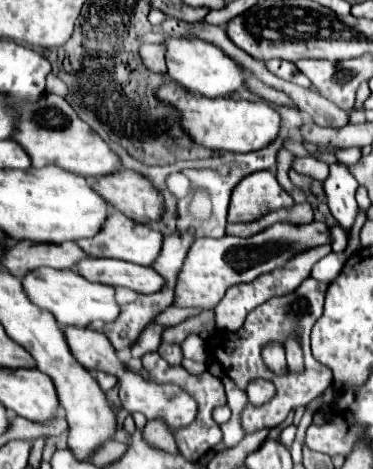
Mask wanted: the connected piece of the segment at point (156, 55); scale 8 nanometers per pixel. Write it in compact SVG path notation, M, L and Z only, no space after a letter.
M143 44L139 48L139 56L143 60L143 66L151 72L165 74L165 48L161 44Z

